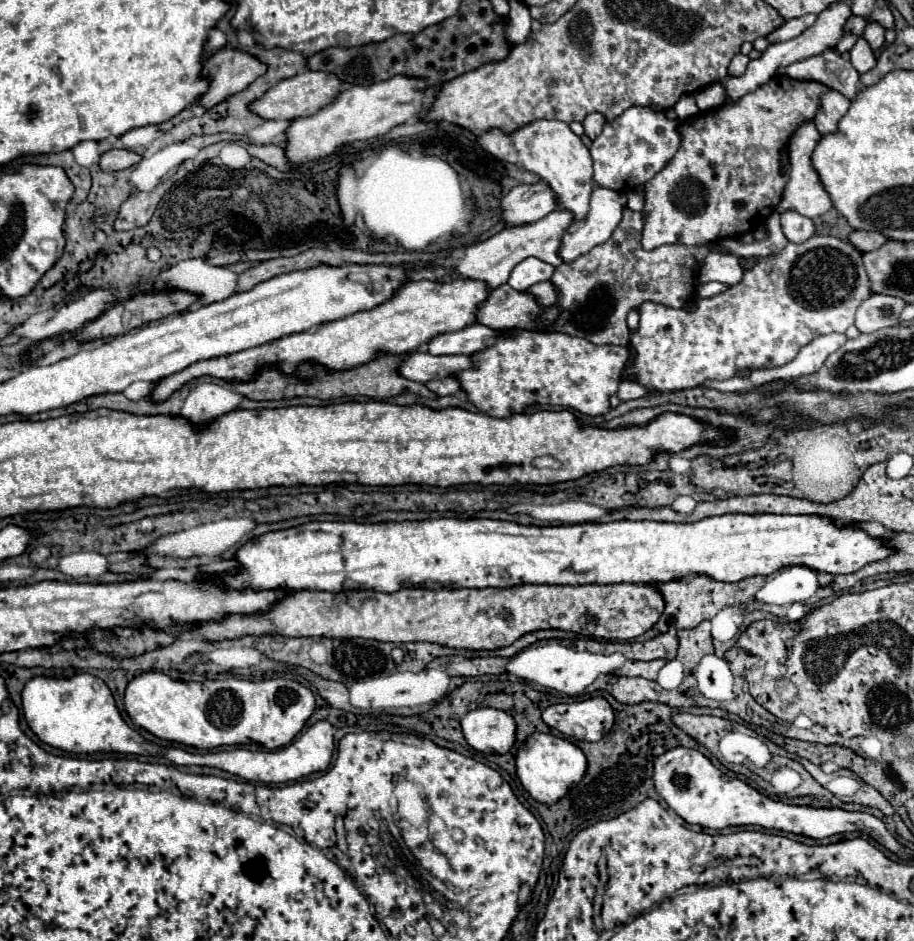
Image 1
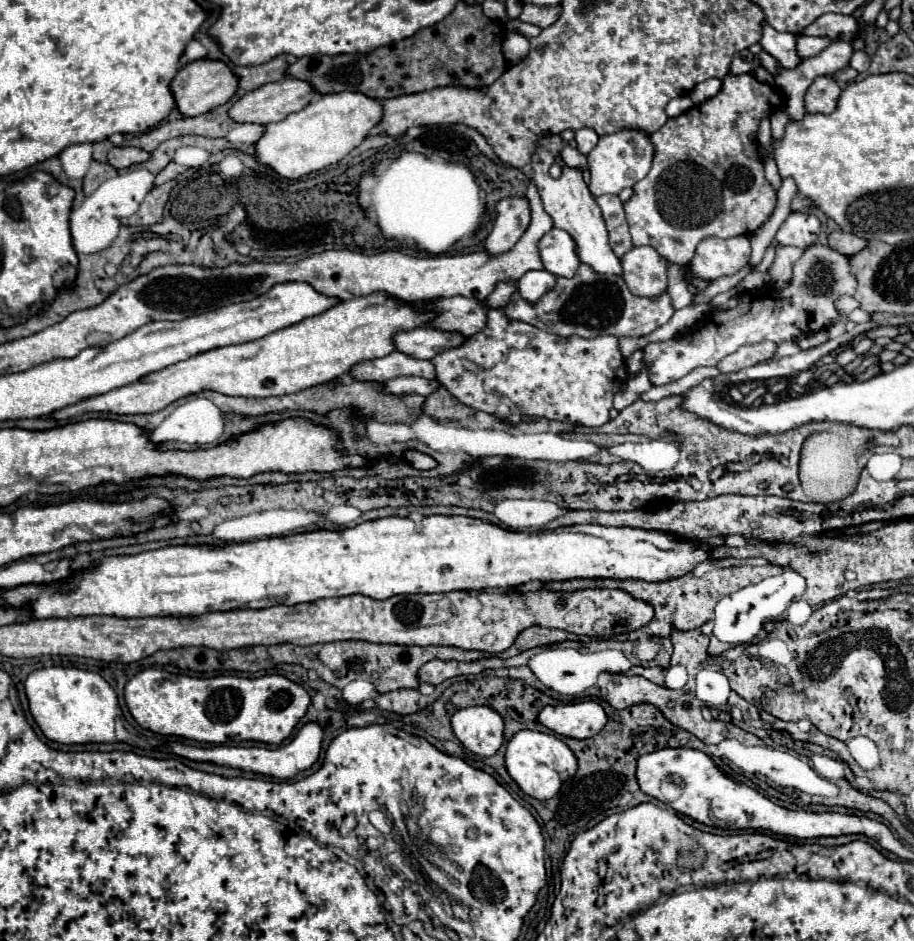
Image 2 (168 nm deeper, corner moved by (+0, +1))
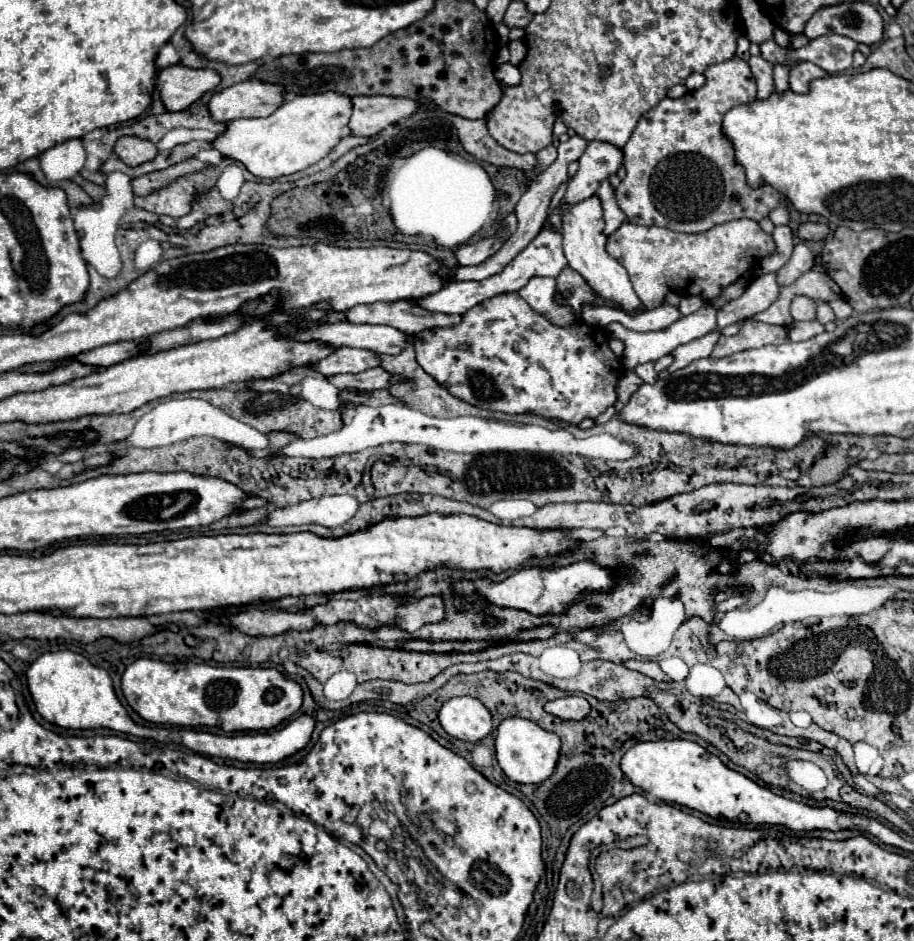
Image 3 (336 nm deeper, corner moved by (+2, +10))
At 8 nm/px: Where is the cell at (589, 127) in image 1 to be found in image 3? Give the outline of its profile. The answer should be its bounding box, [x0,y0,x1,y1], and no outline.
[436,136,588,282]

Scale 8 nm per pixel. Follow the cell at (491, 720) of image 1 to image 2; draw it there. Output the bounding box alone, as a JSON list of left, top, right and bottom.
[452,705,504,757]

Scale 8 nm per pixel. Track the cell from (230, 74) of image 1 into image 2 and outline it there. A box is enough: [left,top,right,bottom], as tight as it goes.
[172,59,238,117]

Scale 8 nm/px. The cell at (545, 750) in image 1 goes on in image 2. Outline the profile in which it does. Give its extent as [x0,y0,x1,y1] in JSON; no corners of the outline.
[506,729,578,801]

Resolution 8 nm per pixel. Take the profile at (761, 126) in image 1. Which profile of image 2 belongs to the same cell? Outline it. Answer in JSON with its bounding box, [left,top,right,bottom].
[624,73,786,267]

